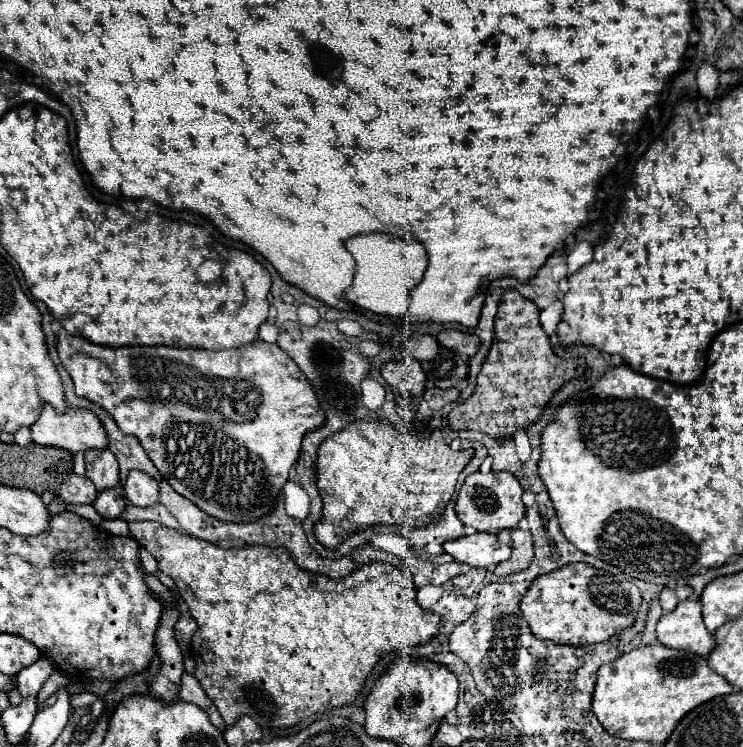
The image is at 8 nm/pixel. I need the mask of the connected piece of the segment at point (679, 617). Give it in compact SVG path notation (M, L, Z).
M687 599L681 601L671 613L661 615L657 623L657 641L671 649L689 651L695 655L709 655L713 635L705 631L701 619L701 603Z

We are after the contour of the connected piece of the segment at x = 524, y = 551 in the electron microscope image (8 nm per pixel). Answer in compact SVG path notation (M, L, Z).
M519 527L515 529L501 529L497 533L499 541L503 543L509 543L511 547L511 557L505 561L505 563L499 563L495 567L495 575L511 575L511 573L517 573L525 567L529 567L531 559L533 559L533 541L531 541L531 533L529 531L523 531Z

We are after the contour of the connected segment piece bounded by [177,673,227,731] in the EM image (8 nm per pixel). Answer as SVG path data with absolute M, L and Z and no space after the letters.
M183 673L181 683L179 683L177 699L181 699L181 701L189 701L189 703L193 703L193 705L201 707L201 709L207 713L209 721L211 721L219 731L223 731L223 729L227 727L227 725L225 725L225 721L221 719L221 715L219 715L217 707L213 705L213 701L211 701L211 699L207 699L207 695L205 695L205 691L201 689L199 681L195 679L195 675L191 675L191 673Z

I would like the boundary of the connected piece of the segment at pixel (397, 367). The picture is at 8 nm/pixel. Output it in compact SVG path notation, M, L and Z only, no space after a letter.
M407 357L401 361L389 361L381 365L381 375L383 379L399 389L401 393L407 393L411 397L421 397L425 389L425 371L417 359Z

